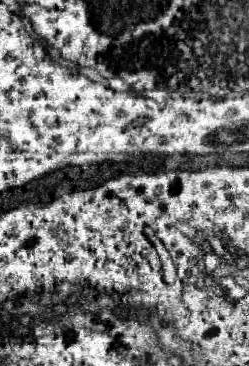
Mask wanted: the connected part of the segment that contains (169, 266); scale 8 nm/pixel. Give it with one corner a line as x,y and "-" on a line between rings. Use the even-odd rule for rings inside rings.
144,228
144,234
146,234
146,238
150,240
150,244
154,246
152,250
156,250
156,254
158,254
158,258
160,258
160,268
162,268
162,278
164,278
164,282
166,284
174,284
175,282
175,274
174,274
174,260
170,258
170,252
168,252
168,248
162,244
162,240
156,236
154,230
152,228

